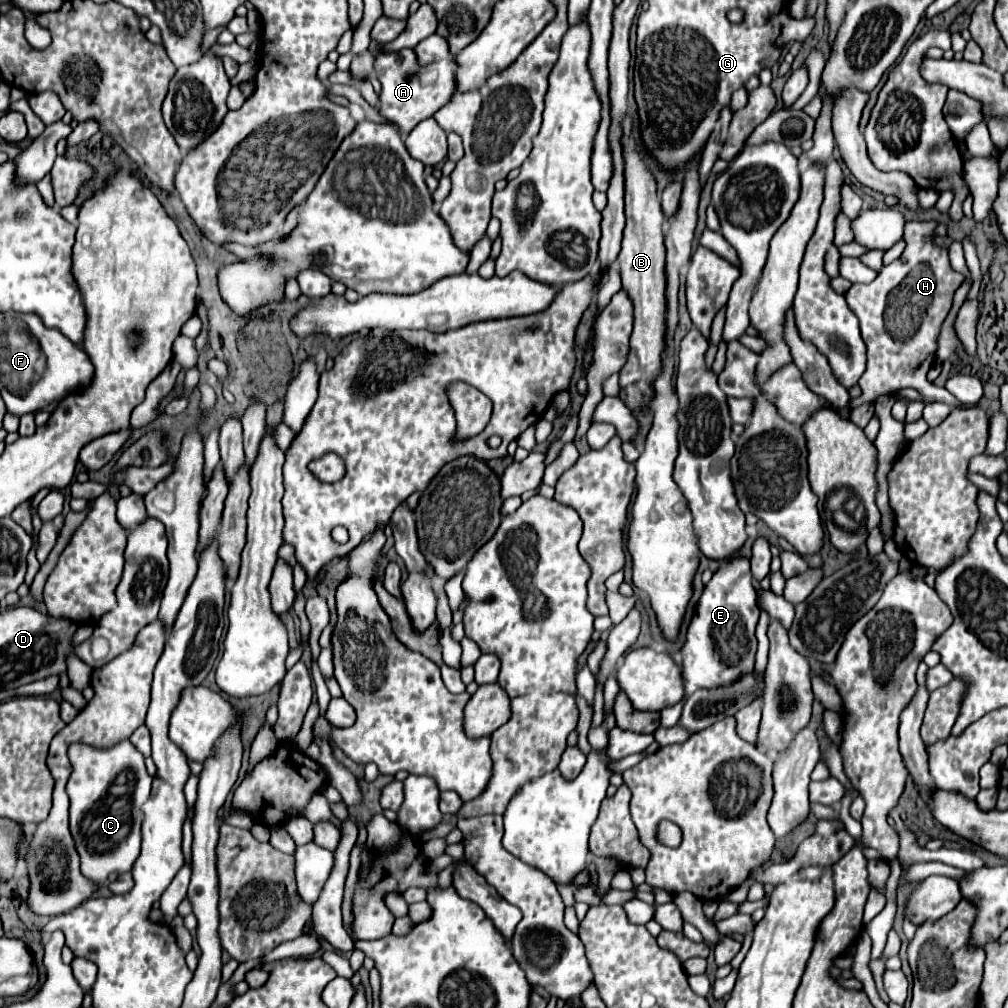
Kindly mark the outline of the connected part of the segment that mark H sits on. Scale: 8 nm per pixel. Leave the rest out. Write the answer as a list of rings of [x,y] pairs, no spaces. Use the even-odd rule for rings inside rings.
[[[908,221],[903,235],[906,241],[904,253],[896,261],[892,261],[888,267],[884,267],[874,279],[874,283],[852,285],[846,291],[846,301],[852,313],[860,321],[860,331],[868,347],[868,365],[860,379],[862,397],[854,399],[852,407],[858,407],[864,401],[874,401],[878,395],[886,395],[886,393],[892,395],[904,387],[912,387],[912,389],[918,389],[918,393],[922,393],[928,401],[938,401],[938,403],[950,405],[952,409],[962,409],[962,403],[954,395],[950,395],[944,387],[936,387],[934,383],[926,379],[926,373],[932,367],[934,357],[936,357],[936,337],[952,307],[952,295],[964,281],[964,275],[956,273],[950,267],[948,249],[942,249],[934,243],[936,225],[938,225],[936,221]]]

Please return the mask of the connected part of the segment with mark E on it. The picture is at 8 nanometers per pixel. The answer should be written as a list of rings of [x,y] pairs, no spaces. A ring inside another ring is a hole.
[[[736,555],[730,557],[720,569],[714,573],[710,583],[706,585],[692,623],[686,633],[686,643],[682,647],[682,673],[684,677],[702,689],[716,689],[724,685],[732,685],[744,673],[754,669],[756,657],[756,623],[760,617],[760,609],[756,605],[756,591],[752,587],[750,559]]]

